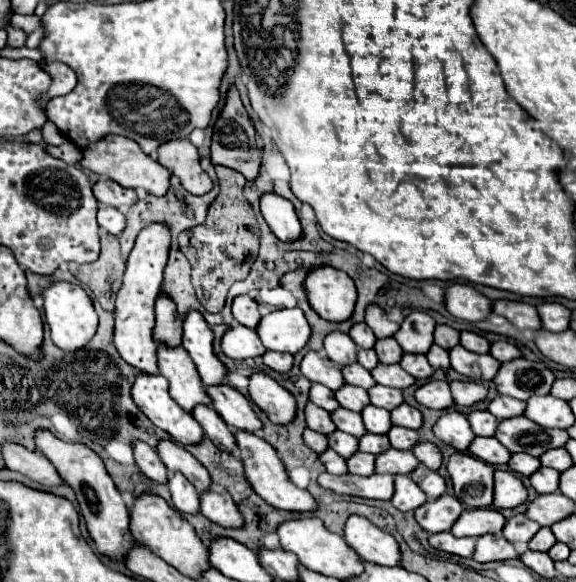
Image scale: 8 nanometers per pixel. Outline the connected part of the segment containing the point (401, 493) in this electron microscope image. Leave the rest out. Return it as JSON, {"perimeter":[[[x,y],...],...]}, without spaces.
{"perimeter":[[[395,476],[395,494],[391,498],[391,504],[401,510],[417,510],[421,504],[427,502],[427,494],[413,482],[411,476]]]}

